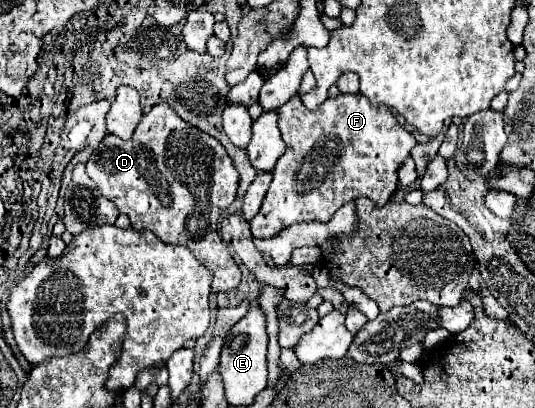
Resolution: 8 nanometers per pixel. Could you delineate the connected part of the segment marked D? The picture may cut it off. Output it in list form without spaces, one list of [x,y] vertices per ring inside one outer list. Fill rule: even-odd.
[[[154,105],[138,123],[134,135],[124,141],[116,135],[106,135],[100,147],[92,153],[86,163],[88,177],[98,185],[98,191],[112,201],[120,213],[130,217],[134,229],[148,229],[158,239],[168,245],[184,245],[192,251],[192,255],[202,261],[202,265],[212,271],[212,291],[232,291],[240,285],[240,267],[232,259],[228,247],[222,243],[218,235],[218,219],[220,213],[234,201],[238,187],[238,171],[222,147],[222,143],[208,133],[192,127],[184,119],[176,115],[176,111],[166,105]]]

